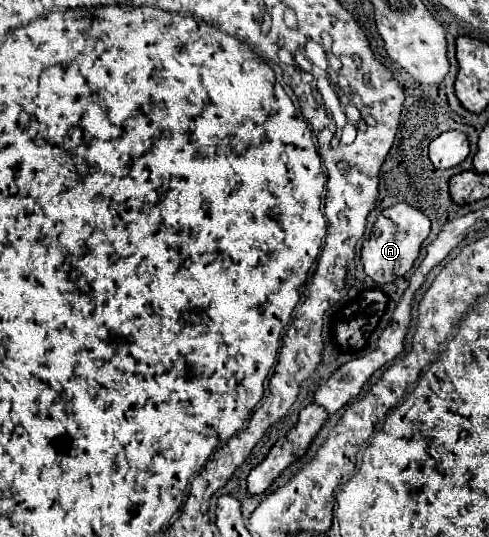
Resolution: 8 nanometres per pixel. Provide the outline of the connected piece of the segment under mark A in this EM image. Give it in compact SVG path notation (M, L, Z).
M404 202L394 204L392 208L384 210L376 220L370 238L362 242L360 258L364 264L364 272L376 282L376 286L392 282L398 276L404 276L414 266L414 260L418 258L420 246L426 240L428 232L430 232L430 220L420 210Z

